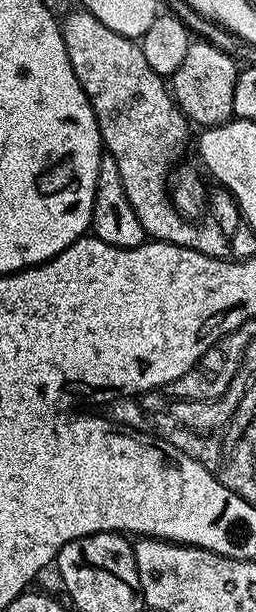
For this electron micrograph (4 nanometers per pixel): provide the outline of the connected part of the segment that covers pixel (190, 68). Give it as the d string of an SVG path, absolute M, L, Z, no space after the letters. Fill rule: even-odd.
M192 41L189 53L185 53L185 61L181 61L181 69L170 76L169 90L179 110L192 124L200 123L203 129L219 127L222 123L230 123L235 114L233 89L236 74L237 63L231 56L206 41Z

